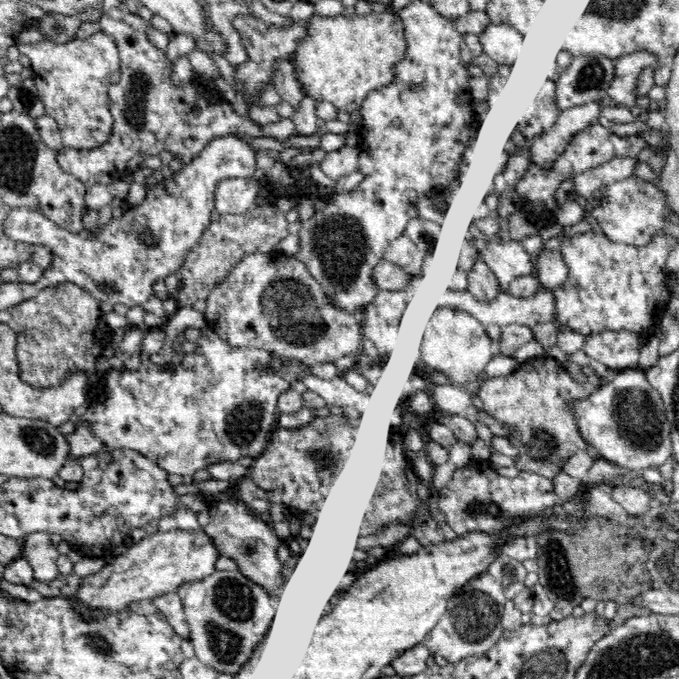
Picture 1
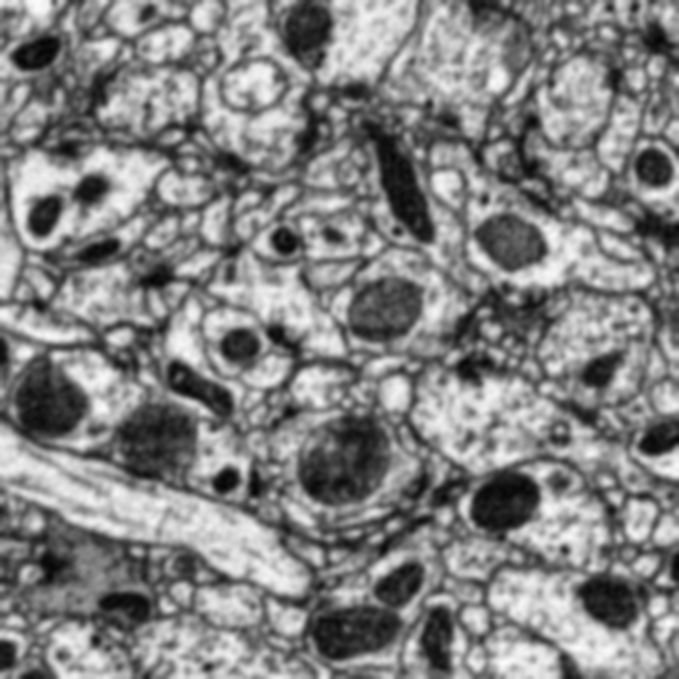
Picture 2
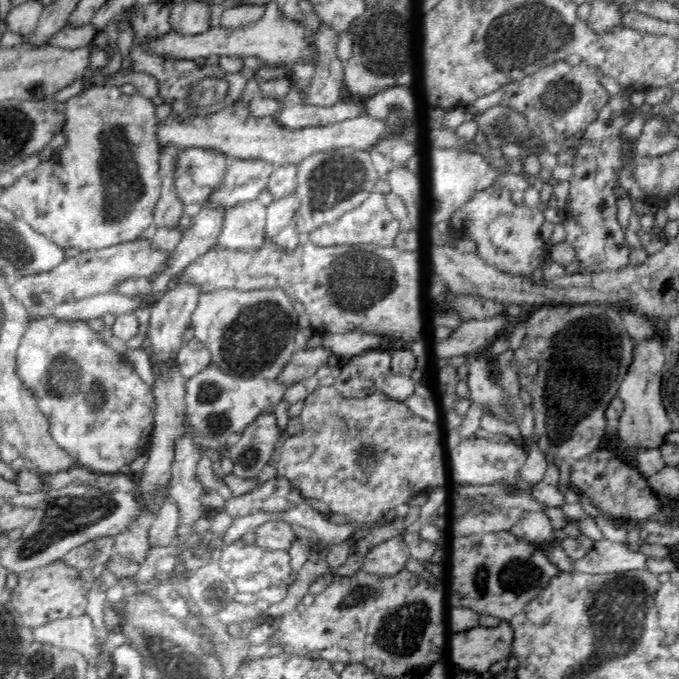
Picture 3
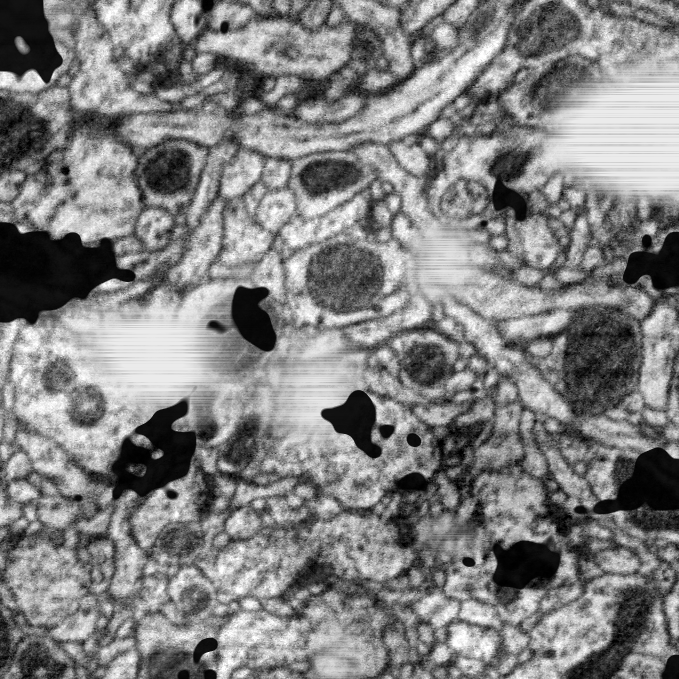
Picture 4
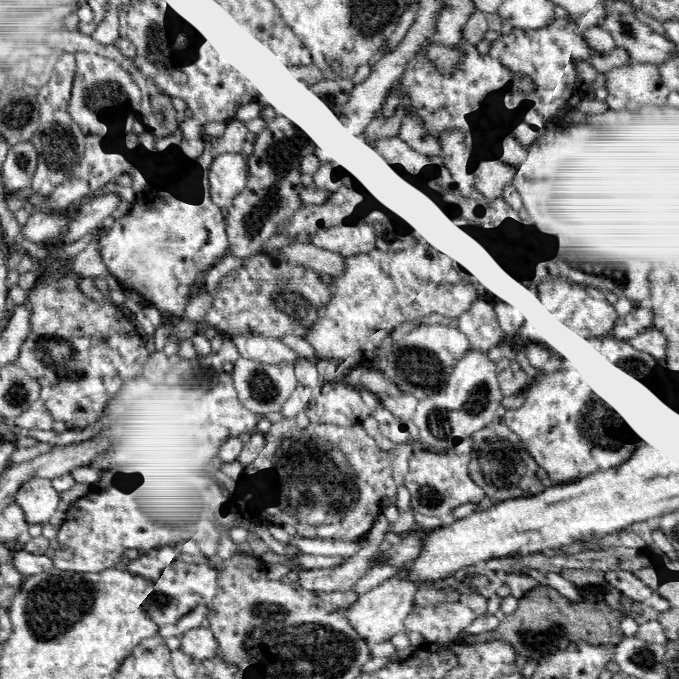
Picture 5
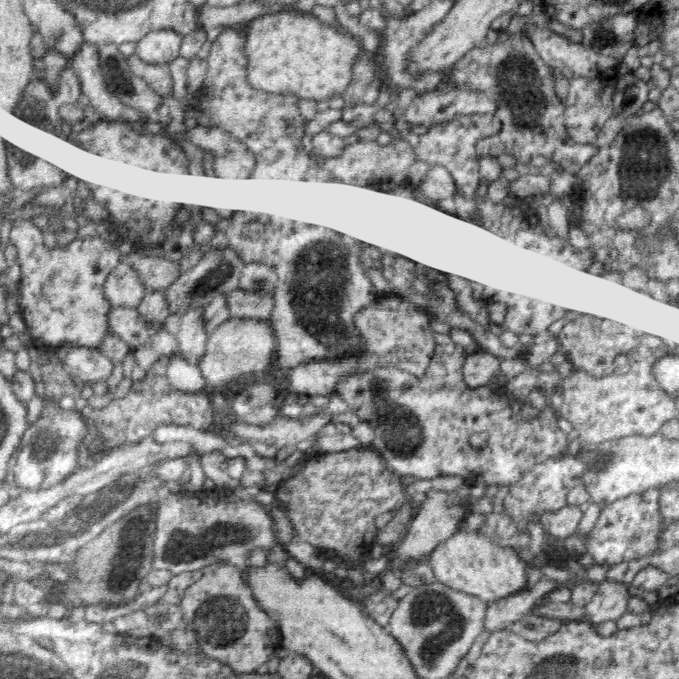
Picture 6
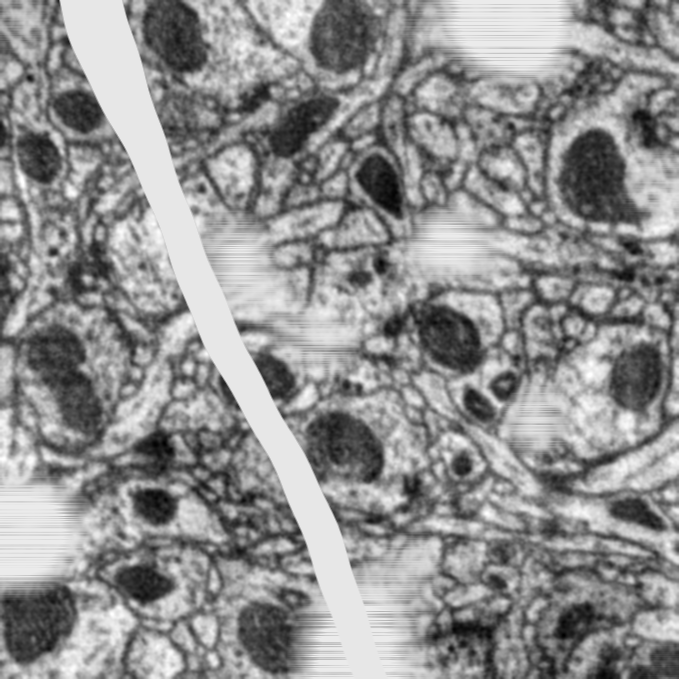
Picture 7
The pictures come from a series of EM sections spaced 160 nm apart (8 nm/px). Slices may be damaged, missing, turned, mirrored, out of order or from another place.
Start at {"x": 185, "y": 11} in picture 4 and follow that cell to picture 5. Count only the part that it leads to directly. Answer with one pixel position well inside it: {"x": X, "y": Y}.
{"x": 525, "y": 8}

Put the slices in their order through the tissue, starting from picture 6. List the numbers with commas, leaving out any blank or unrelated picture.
6, 1, 2, 5, 7, 3, 4

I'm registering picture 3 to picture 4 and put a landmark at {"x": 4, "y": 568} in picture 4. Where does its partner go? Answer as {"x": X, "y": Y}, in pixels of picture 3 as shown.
{"x": 9, "y": 568}

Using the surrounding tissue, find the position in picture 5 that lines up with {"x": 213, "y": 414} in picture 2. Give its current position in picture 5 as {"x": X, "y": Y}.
{"x": 446, "y": 437}

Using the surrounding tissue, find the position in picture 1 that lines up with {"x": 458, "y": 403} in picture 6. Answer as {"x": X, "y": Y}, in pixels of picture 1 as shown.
{"x": 201, "y": 386}

